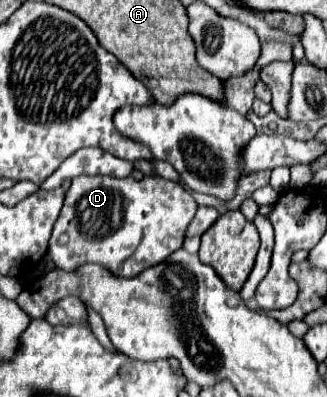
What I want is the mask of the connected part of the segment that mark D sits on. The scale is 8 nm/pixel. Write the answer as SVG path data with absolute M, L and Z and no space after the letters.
M79 175L73 179L69 195L65 195L65 203L55 223L47 255L63 271L73 271L83 263L97 263L119 277L135 277L143 269L161 263L161 259L167 259L183 245L185 229L191 223L197 207L199 205L189 189L185 189L179 181L163 179L161 175L143 175L143 179Z

